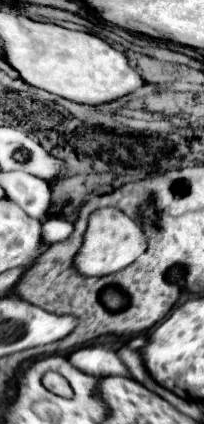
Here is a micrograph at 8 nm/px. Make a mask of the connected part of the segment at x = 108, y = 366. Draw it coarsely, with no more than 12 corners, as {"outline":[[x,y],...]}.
{"outline":[[100,346],[80,348],[70,362],[100,374],[124,374],[132,378],[116,352]]}

